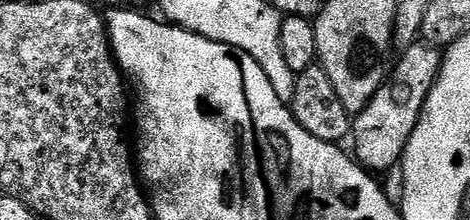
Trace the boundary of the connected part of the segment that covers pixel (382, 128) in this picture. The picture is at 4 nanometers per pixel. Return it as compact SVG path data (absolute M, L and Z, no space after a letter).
M414 43L404 46L400 53L401 58L398 61L396 58L385 84L379 87L379 91L373 96L371 103L367 103L365 110L356 114L351 121L352 156L362 169L367 169L374 175L382 175L381 173L387 172L388 169L396 170L400 166L401 158L405 156L407 143L419 123L419 115L427 103L427 95L431 91L431 87L441 70L443 53L440 48L424 43Z

